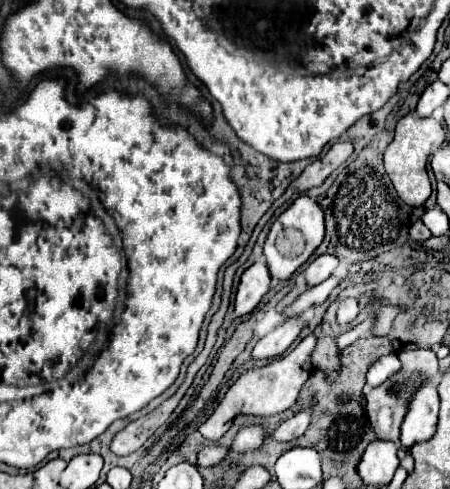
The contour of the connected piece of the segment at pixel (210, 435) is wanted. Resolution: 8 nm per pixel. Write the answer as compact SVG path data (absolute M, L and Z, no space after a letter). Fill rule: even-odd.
M311 333L311 335L307 335L305 339L301 339L301 343L293 349L293 351L289 351L289 353L285 353L285 355L281 355L281 357L277 357L277 359L273 359L273 361L269 361L267 365L263 365L263 367L253 367L253 369L247 369L229 389L227 389L227 393L225 393L225 397L223 397L223 401L217 405L217 409L213 411L213 415L199 427L199 433L205 437L205 439L211 439L211 441L217 441L219 437L223 437L225 433L227 433L227 429L231 427L231 423L233 423L233 419L235 417L239 417L239 415L257 415L257 417L269 417L269 415L279 415L279 413L283 413L283 411L287 411L295 401L297 401L297 395L299 395L299 391L301 391L301 387L303 387L303 383L309 379L309 376L313 370L311 361L309 361L309 355L311 355L311 351L313 351L313 347L315 347L315 335Z

